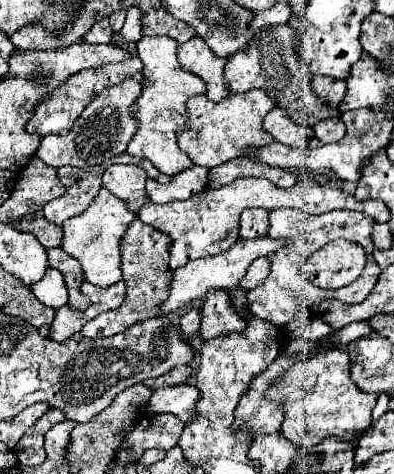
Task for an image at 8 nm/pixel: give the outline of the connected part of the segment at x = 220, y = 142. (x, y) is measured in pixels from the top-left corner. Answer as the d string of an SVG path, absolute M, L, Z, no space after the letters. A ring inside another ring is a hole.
M253 89L241 95L227 95L223 101L213 103L205 95L195 95L187 101L187 115L191 121L191 129L179 133L179 147L189 155L195 165L203 165L207 169L223 165L235 157L247 153L249 147L263 147L273 139L263 133L261 125L265 115L275 107L275 101Z

